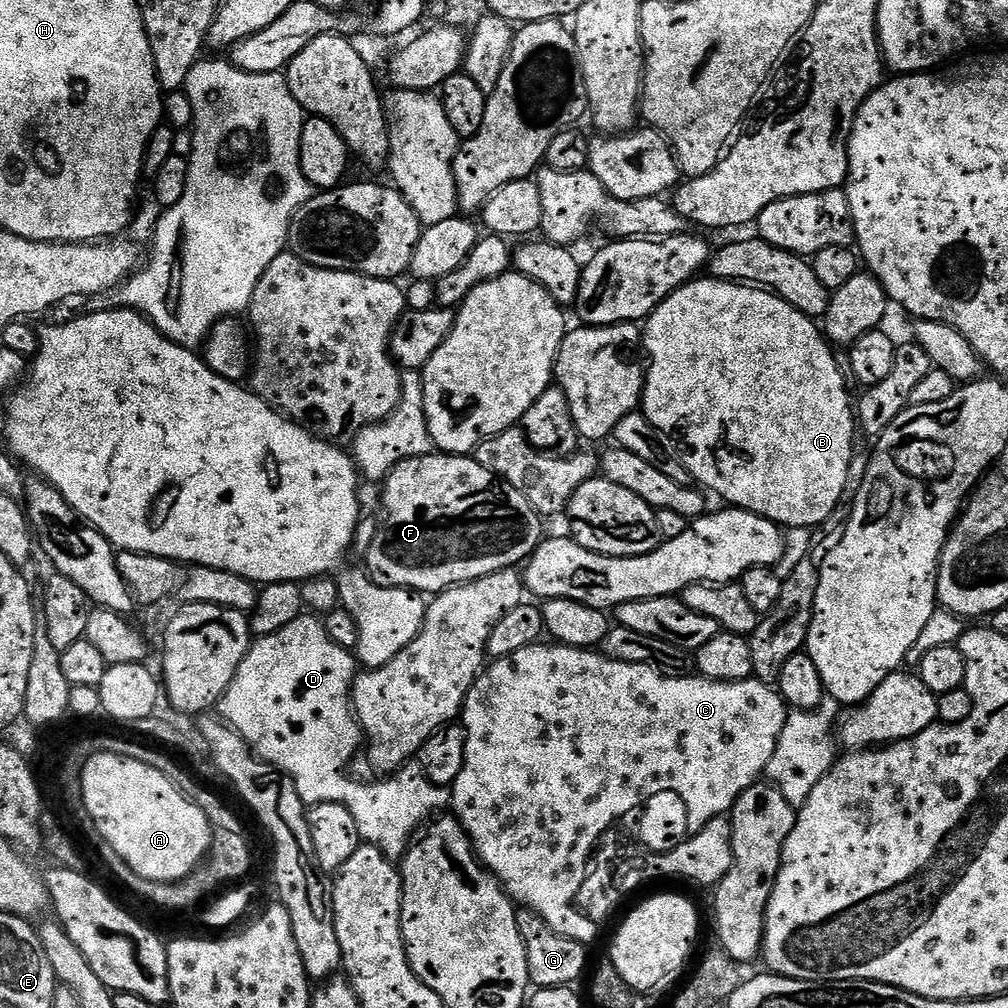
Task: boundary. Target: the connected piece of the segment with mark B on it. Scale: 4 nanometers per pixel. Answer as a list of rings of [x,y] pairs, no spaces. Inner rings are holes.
[[[693,278],[689,280],[688,283],[683,284],[678,290],[674,290],[670,293],[668,297],[652,311],[652,315],[648,317],[646,323],[643,325],[642,348],[646,353],[647,359],[650,361],[646,368],[646,379],[644,382],[644,399],[642,401],[643,414],[647,420],[656,427],[657,433],[659,433],[665,441],[668,439],[669,442],[672,443],[672,448],[670,448],[671,455],[680,460],[682,466],[686,466],[686,470],[691,474],[693,481],[695,481],[701,489],[707,490],[709,493],[711,493],[710,491],[717,492],[717,494],[724,499],[723,503],[725,505],[733,508],[745,508],[747,512],[753,512],[762,518],[772,520],[785,529],[808,528],[816,530],[819,524],[826,523],[827,520],[835,514],[836,507],[839,506],[840,499],[843,498],[844,491],[848,488],[848,475],[852,472],[852,443],[855,442],[856,436],[858,437],[858,420],[854,415],[854,400],[848,397],[849,385],[845,381],[841,365],[836,365],[836,356],[831,352],[833,349],[830,347],[829,341],[826,339],[823,331],[818,327],[817,321],[811,316],[802,315],[797,308],[787,304],[787,302],[785,302],[781,296],[776,295],[775,292],[769,292],[766,288],[738,284],[731,280],[718,280],[715,278],[704,279],[705,278]]]

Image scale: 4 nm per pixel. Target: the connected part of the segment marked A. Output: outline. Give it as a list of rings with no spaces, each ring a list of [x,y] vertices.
[[[109,752],[94,754],[84,761],[83,769],[79,773],[79,784],[81,786],[81,794],[84,796],[84,806],[89,811],[90,818],[93,819],[94,826],[99,832],[99,839],[109,844],[142,878],[146,878],[150,882],[162,882],[163,884],[172,884],[175,880],[185,880],[207,857],[214,839],[214,828],[208,825],[211,824],[210,818],[193,800],[183,796],[170,782],[170,778],[166,778],[158,770],[154,770],[154,766],[146,766],[142,762],[134,762],[134,758],[126,758],[125,756],[110,754]]]

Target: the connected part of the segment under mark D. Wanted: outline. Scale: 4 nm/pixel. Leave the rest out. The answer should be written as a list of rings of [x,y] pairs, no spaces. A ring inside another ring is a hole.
[[[312,614],[299,616],[290,622],[290,626],[282,626],[278,634],[257,639],[249,647],[226,694],[220,699],[219,715],[225,724],[245,740],[260,760],[280,769],[295,782],[304,805],[322,802],[344,804],[346,810],[354,814],[354,822],[358,822],[361,841],[382,850],[389,860],[399,861],[421,831],[422,825],[451,805],[452,793],[448,788],[439,788],[430,782],[416,762],[405,764],[399,772],[393,772],[387,778],[377,779],[380,780],[377,784],[359,784],[348,777],[348,763],[355,758],[356,751],[362,748],[362,733],[351,701],[358,667],[353,653],[332,640],[325,625],[315,619],[317,617]],[[248,662],[252,663],[256,672],[248,672]]]

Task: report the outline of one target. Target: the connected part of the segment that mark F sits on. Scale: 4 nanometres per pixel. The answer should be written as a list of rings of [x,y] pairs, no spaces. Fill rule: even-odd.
[[[431,454],[404,460],[388,474],[382,489],[385,516],[366,557],[367,575],[379,588],[410,588],[421,594],[439,594],[445,588],[523,565],[546,536],[545,521],[527,498],[471,455]]]

